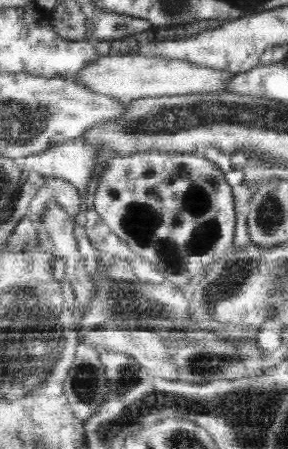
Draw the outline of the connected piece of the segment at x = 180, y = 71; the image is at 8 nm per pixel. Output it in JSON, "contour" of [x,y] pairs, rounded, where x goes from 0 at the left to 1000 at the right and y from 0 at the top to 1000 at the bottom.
{"contour":[[[451,120],[354,127],[340,140],[306,143],[285,160],[236,169],[236,176],[302,189],[319,205],[406,218],[438,232],[458,220],[500,216],[771,207],[816,167],[792,156],[715,151],[656,136]]]}

